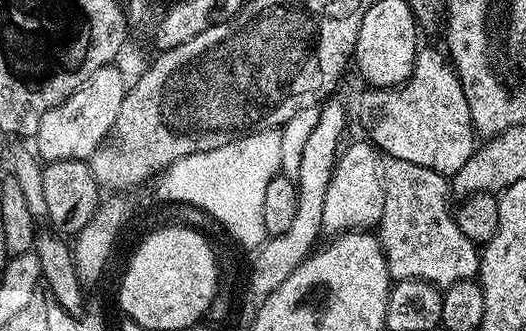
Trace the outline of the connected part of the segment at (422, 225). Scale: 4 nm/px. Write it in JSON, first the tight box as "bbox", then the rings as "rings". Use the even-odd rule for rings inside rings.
{"bbox":[378,159,481,289],"rings":[[[388,159],[387,162],[383,164],[382,174],[384,176],[386,205],[384,206],[384,212],[378,224],[378,238],[384,250],[386,261],[388,262],[389,276],[396,281],[402,279],[421,279],[427,283],[433,283],[433,285],[441,289],[453,287],[455,283],[461,283],[463,279],[475,280],[480,274],[481,252],[478,250],[477,244],[472,243],[470,237],[466,237],[466,233],[462,233],[462,229],[458,229],[453,204],[448,204],[448,199],[450,200],[449,180],[443,175],[434,173],[434,169],[422,169],[422,165],[410,165],[410,161],[398,161],[397,159]]]}

